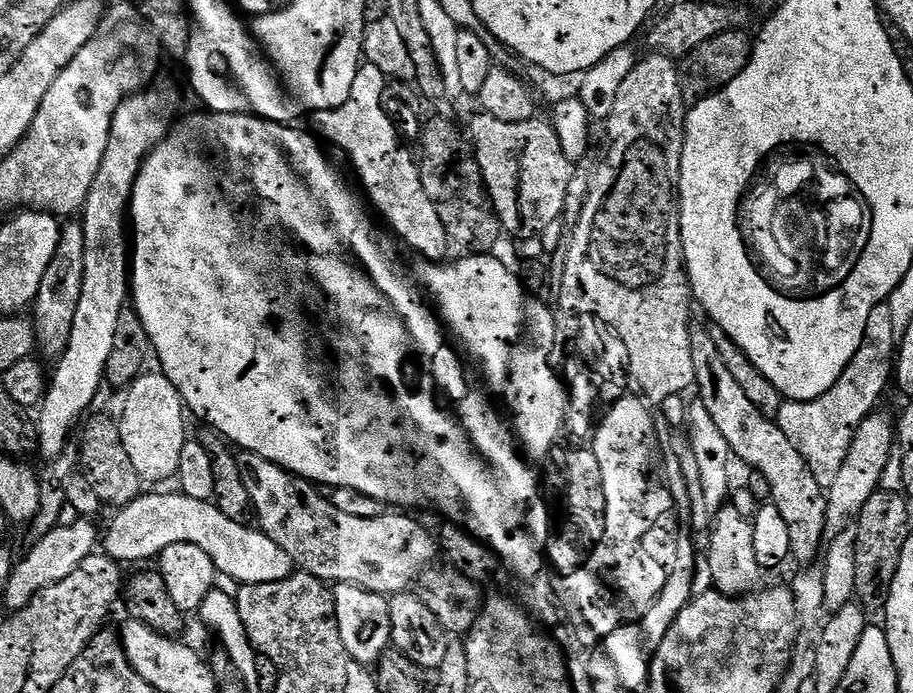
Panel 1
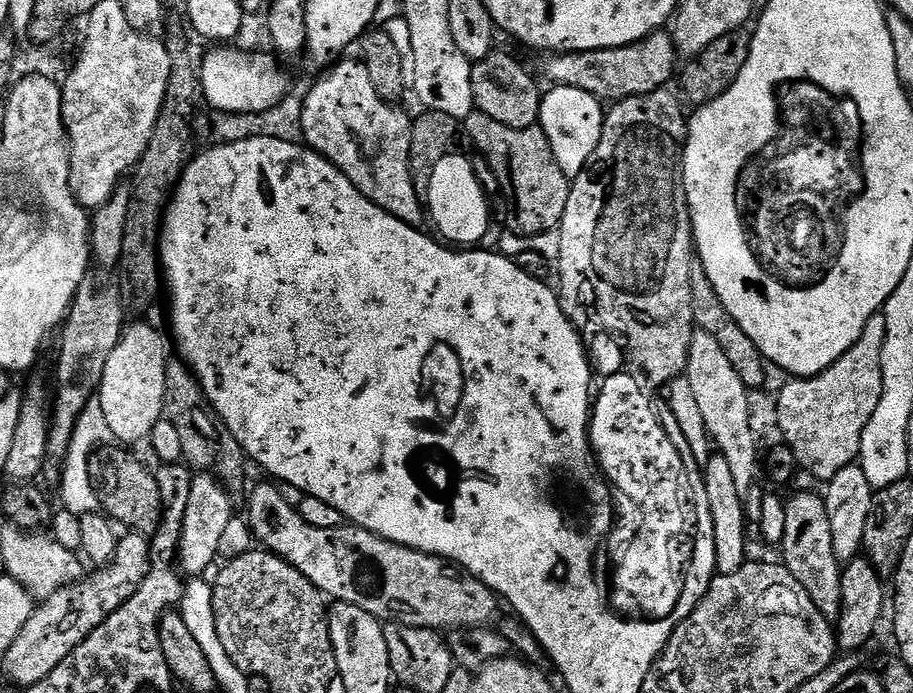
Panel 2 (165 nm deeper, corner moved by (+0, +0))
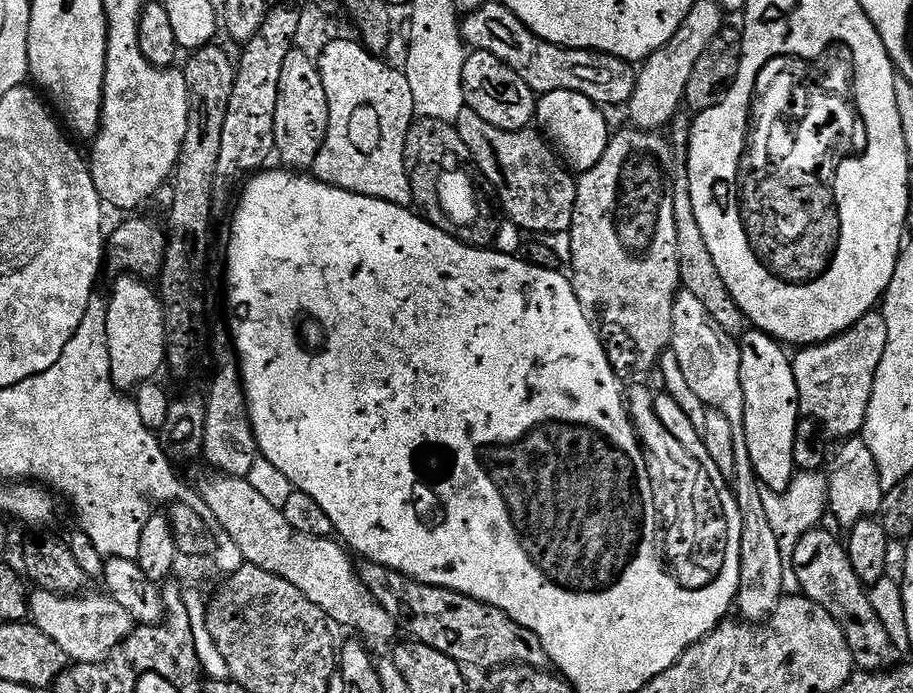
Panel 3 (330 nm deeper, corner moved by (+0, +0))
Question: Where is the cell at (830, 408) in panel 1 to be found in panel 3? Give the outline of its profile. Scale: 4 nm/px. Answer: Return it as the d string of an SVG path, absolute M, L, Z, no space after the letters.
M873 310L868 312L864 317L853 326L843 332L841 336L836 336L833 340L827 340L825 344L810 344L799 349L797 356L791 357L792 369L794 370L794 382L798 382L798 398L800 399L800 411L805 417L816 420L820 423L821 428L829 437L840 436L839 438L852 438L857 435L864 427L864 419L866 418L866 410L870 406L870 394L874 390L874 378L878 374L878 366L882 362L882 354L886 354L886 342L888 335L886 334L886 318L883 311Z

